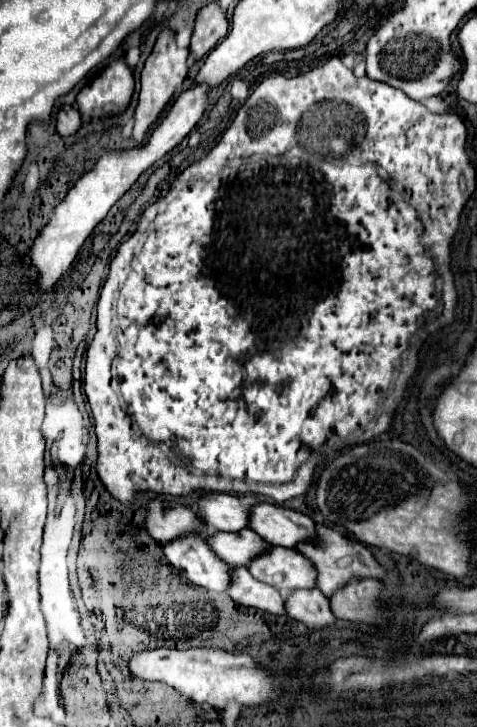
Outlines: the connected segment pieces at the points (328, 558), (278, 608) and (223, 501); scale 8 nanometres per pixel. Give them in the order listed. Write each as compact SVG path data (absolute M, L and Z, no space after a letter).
M317 525L317 529L319 529L319 541L313 541L313 543L307 543L307 545L299 545L299 551L303 555L309 555L311 561L315 561L315 567L319 569L319 589L323 591L325 597L333 597L335 591L343 589L353 579L371 577L371 579L383 581L387 577L385 567L381 567L377 563L377 559L369 551L369 547L365 547L359 541L347 539L347 537L339 535L337 531L325 527L325 525Z
M235 569L235 585L227 589L227 593L239 603L247 607L261 609L271 615L287 615L285 613L285 597L271 585L255 581L249 569Z
M213 493L197 503L197 513L207 521L209 531L241 531L249 525L251 509L235 495Z

